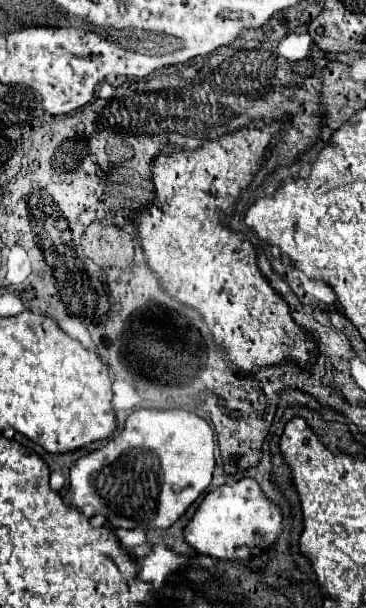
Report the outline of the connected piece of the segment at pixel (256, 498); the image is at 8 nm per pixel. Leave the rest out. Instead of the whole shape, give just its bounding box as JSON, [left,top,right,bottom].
[184,477,282,559]

